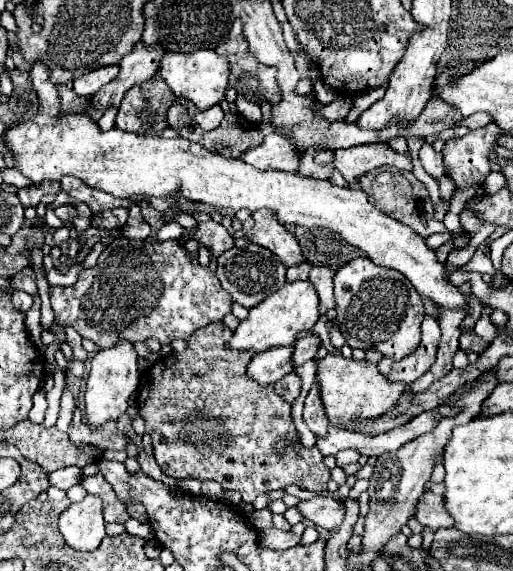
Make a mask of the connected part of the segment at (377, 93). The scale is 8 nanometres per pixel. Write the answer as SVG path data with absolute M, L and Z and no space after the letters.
M387 84L384 86L368 90L364 93L366 94L357 94L352 97L353 107L345 118L347 122L355 122L358 116L365 111L368 107L373 105L376 101L381 99L386 92Z

